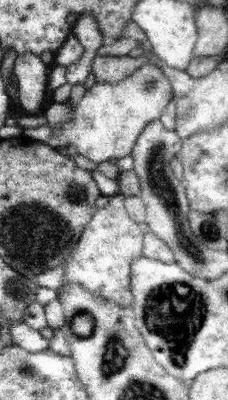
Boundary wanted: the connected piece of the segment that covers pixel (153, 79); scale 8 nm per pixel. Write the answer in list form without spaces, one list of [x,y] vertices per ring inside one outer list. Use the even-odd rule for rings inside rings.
[[[148,63],[121,82],[97,81],[85,90],[83,98],[70,108],[68,121],[59,132],[54,132],[50,124],[45,124],[39,128],[21,128],[21,136],[53,149],[73,146],[78,154],[95,164],[119,160],[131,154],[144,129],[161,117],[171,98],[174,98],[174,91],[162,68]]]

